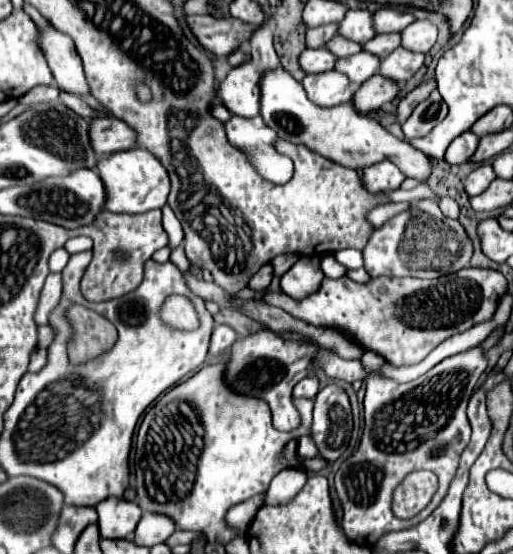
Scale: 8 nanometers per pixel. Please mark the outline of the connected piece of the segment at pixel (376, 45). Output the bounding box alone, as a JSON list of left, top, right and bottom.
[363,34,399,58]

